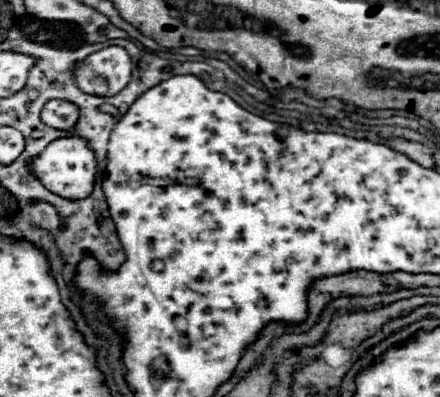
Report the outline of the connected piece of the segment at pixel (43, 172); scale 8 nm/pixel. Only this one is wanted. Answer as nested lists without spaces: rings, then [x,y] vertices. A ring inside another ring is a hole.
[[[65,137],[53,141],[41,157],[33,161],[33,173],[39,177],[39,181],[53,193],[65,197],[65,199],[83,199],[93,191],[97,163],[93,151],[87,147],[87,143],[81,137]]]

